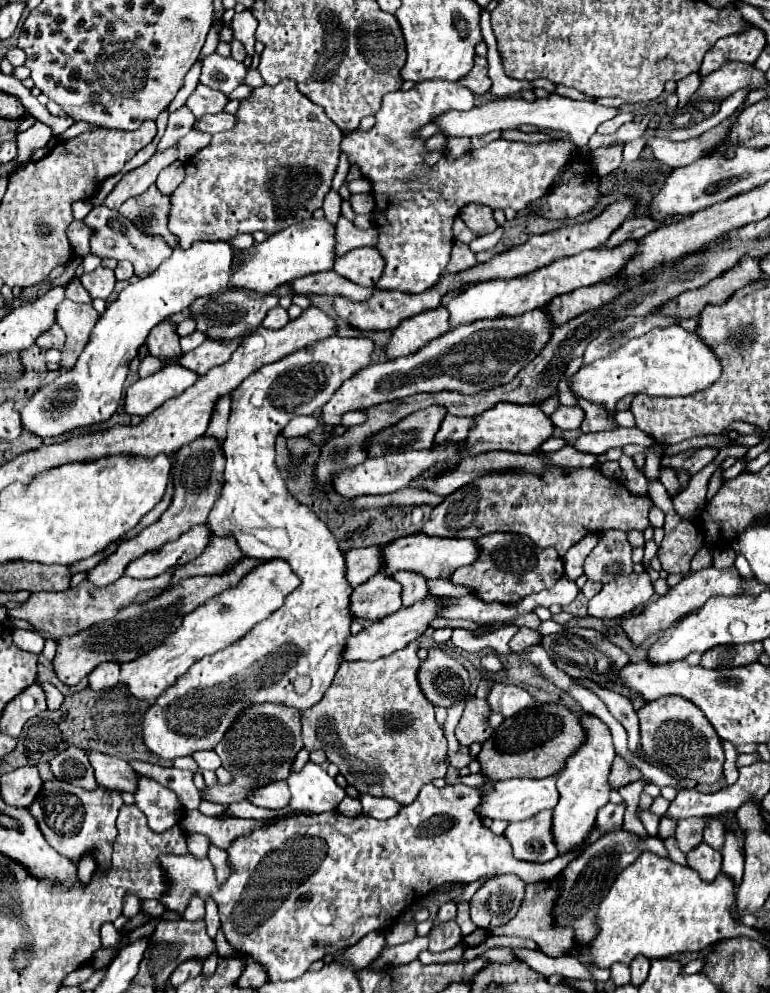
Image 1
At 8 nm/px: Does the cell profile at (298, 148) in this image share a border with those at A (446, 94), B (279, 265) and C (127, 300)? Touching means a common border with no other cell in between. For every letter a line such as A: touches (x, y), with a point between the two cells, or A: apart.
A: touches (340, 143)
B: touches (290, 225)
C: touches (203, 240)

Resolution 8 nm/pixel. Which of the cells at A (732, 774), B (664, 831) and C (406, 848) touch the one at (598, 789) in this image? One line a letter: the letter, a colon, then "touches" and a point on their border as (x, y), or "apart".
A: apart
B: apart
C: touches (569, 852)

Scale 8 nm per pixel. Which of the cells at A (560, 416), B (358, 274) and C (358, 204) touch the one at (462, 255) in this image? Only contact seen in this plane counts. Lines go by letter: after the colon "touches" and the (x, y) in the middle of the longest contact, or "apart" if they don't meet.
A: apart
B: apart
C: apart

